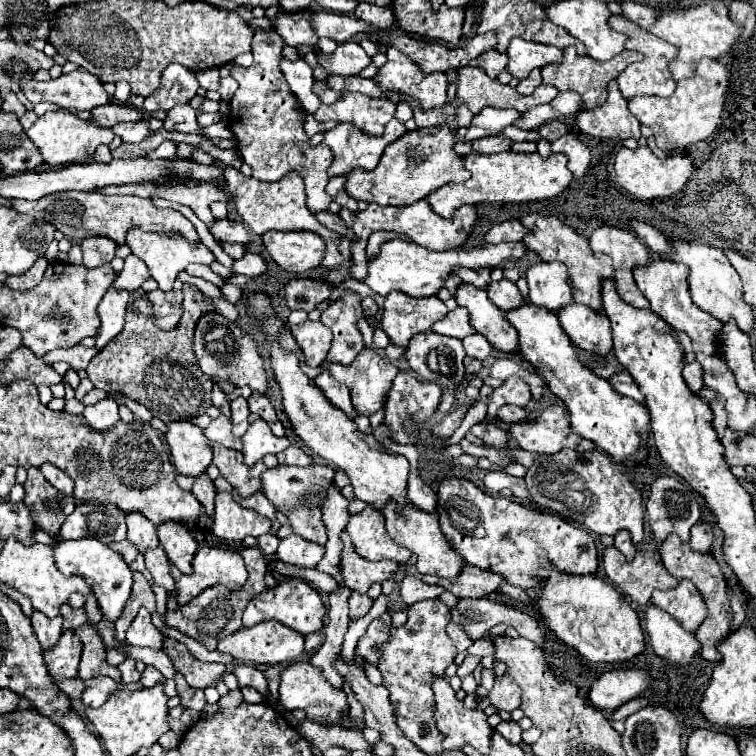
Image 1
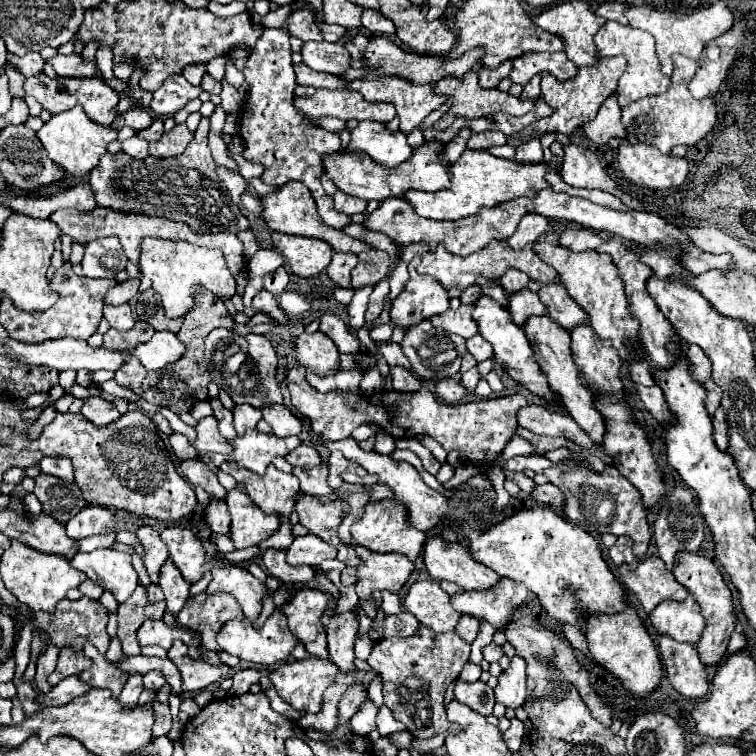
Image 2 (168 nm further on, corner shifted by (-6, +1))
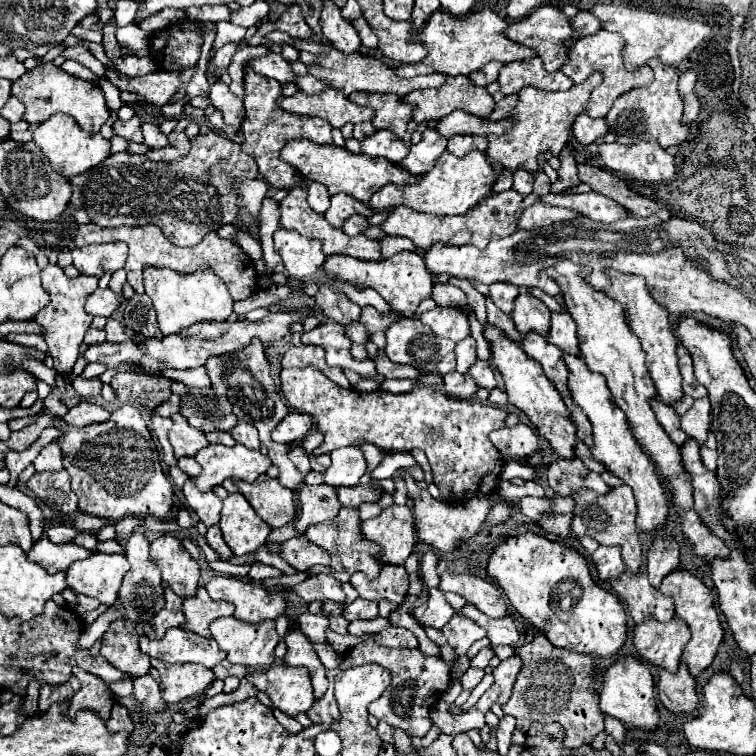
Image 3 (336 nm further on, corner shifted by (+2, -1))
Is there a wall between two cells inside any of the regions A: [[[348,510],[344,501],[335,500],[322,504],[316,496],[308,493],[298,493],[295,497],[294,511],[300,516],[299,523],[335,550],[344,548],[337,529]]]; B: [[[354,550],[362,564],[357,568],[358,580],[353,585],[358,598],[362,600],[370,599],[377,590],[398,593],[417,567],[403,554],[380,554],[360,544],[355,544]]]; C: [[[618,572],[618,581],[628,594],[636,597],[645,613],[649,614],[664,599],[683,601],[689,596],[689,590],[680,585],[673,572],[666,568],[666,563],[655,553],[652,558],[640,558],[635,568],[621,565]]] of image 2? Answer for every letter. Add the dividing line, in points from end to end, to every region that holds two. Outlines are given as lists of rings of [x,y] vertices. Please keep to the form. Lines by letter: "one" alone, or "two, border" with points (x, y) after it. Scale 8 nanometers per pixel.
A: one
B: one
C: one

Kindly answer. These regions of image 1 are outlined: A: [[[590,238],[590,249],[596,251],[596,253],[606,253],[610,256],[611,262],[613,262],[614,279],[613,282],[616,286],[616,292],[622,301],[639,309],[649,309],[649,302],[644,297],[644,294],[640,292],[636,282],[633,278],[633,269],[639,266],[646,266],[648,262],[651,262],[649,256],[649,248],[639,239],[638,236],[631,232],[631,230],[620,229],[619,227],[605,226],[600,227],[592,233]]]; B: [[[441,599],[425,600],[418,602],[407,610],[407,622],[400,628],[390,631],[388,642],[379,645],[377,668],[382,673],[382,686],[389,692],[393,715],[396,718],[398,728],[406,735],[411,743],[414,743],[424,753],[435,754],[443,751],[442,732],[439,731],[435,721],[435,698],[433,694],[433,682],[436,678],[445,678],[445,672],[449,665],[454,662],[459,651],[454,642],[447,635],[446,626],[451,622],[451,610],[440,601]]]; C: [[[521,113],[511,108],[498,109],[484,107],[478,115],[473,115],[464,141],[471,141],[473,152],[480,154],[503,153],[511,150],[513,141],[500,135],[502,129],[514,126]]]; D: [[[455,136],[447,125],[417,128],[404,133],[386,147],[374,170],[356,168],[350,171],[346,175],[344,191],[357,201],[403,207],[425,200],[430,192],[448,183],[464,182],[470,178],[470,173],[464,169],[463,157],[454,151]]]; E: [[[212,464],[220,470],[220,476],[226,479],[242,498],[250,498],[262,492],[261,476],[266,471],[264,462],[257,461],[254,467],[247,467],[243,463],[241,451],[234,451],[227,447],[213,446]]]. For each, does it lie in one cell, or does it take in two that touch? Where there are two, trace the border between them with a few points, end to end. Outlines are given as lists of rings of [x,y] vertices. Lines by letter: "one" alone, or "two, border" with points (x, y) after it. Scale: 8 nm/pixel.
A: one
B: one
C: two, border (498, 134), (482, 136), (471, 141)
D: one
E: one

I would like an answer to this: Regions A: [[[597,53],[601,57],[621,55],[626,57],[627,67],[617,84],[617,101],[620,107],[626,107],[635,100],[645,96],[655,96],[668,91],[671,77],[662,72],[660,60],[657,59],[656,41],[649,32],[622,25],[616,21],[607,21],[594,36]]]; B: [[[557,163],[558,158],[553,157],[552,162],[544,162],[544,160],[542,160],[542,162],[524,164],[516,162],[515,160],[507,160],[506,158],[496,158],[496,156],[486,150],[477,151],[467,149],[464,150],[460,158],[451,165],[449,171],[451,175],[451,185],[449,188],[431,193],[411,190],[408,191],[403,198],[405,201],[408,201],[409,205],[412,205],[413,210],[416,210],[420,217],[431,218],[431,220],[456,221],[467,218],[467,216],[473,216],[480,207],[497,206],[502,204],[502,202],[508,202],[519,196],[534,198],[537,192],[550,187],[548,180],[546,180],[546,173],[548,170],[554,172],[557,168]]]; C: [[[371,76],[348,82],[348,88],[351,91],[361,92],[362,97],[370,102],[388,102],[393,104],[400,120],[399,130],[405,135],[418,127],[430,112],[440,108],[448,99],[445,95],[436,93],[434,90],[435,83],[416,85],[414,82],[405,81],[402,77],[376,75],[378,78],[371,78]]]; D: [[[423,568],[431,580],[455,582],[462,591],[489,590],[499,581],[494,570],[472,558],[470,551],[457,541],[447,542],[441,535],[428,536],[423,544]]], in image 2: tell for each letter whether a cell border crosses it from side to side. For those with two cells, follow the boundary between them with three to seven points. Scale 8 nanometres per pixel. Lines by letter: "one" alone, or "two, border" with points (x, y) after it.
A: one
B: one
C: one
D: one

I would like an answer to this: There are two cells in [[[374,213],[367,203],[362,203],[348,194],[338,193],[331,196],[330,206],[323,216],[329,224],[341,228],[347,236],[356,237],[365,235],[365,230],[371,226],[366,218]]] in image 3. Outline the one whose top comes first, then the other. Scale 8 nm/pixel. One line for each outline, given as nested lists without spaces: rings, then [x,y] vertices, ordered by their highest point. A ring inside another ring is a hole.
[[[338,193],[331,196],[330,206],[323,216],[333,227],[341,228],[351,216],[370,218],[374,213],[375,211],[371,211],[367,203],[362,203],[348,194]]]
[[[351,216],[351,218],[348,218],[341,226],[341,230],[347,234],[347,236],[356,237],[358,235],[365,235],[365,230],[369,228],[370,223],[366,218],[363,218],[362,216]]]

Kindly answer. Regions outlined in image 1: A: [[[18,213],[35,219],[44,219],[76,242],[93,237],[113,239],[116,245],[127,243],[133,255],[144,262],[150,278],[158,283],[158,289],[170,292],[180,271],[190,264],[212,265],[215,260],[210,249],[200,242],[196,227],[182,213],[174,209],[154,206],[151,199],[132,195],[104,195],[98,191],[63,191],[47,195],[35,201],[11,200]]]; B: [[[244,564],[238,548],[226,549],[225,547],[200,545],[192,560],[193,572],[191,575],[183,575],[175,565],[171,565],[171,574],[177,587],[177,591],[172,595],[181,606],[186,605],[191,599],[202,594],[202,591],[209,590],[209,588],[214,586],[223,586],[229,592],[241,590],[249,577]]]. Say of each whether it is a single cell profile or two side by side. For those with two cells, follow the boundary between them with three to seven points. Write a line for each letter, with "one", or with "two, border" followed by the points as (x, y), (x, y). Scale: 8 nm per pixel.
A: two, border (126, 242), (125, 234), (134, 226), (155, 233), (179, 233), (190, 241), (199, 242)
B: one

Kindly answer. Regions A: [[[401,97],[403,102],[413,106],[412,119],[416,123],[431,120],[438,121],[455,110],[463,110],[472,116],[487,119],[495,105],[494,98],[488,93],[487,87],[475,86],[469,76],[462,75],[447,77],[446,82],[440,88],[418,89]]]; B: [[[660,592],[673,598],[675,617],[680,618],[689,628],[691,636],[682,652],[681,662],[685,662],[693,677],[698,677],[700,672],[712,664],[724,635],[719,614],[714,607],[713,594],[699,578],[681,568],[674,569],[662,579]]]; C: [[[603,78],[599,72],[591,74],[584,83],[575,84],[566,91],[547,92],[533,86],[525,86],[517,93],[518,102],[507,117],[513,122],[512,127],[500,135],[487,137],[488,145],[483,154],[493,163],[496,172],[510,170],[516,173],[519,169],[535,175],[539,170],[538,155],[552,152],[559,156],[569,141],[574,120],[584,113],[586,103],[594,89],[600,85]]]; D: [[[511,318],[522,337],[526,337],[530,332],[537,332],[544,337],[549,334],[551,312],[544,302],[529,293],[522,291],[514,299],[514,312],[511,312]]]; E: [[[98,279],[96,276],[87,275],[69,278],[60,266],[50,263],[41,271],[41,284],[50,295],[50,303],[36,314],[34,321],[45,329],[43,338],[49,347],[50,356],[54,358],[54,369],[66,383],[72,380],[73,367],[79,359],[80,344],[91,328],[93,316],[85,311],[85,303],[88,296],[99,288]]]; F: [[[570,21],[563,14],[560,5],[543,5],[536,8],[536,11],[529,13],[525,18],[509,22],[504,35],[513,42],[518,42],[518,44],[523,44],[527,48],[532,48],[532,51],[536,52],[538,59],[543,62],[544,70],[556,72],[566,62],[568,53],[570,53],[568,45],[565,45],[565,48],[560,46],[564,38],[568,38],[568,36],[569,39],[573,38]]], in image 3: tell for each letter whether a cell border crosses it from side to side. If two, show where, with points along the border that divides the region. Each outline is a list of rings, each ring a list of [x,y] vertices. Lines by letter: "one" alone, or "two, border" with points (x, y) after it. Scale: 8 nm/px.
A: one
B: one
C: one
D: one
E: one
F: one

